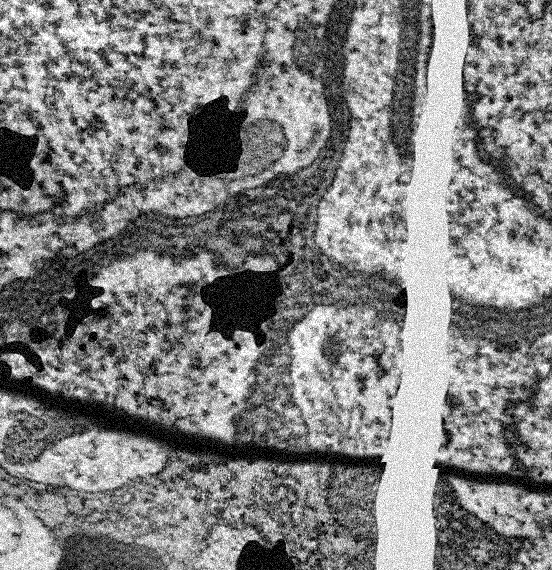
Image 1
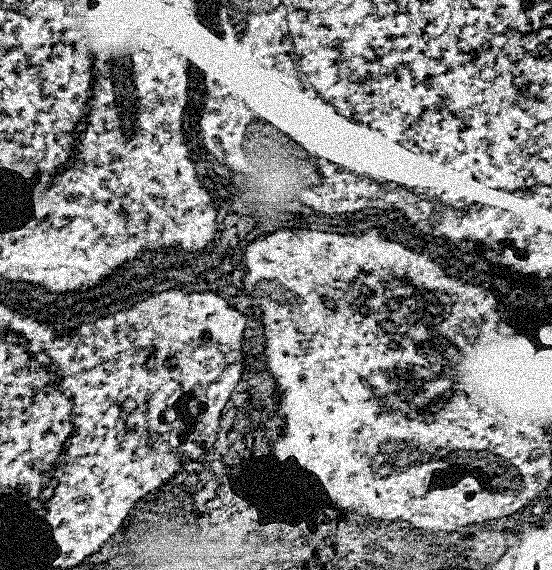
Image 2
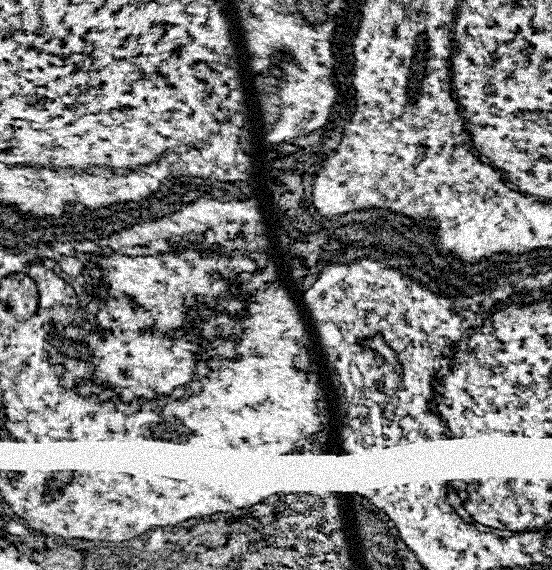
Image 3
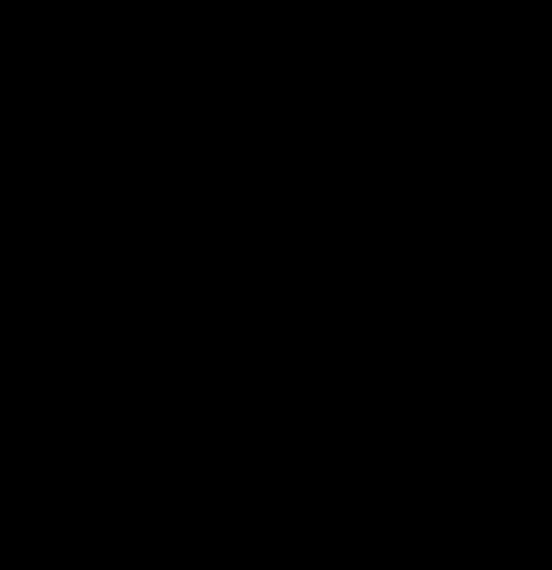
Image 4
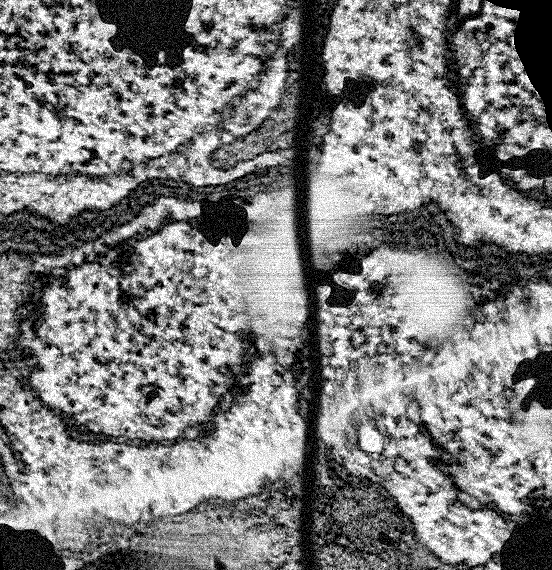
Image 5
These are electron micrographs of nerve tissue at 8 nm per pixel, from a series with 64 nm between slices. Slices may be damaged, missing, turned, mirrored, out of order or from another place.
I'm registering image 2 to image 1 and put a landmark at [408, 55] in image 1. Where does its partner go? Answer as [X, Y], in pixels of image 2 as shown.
[120, 62]

